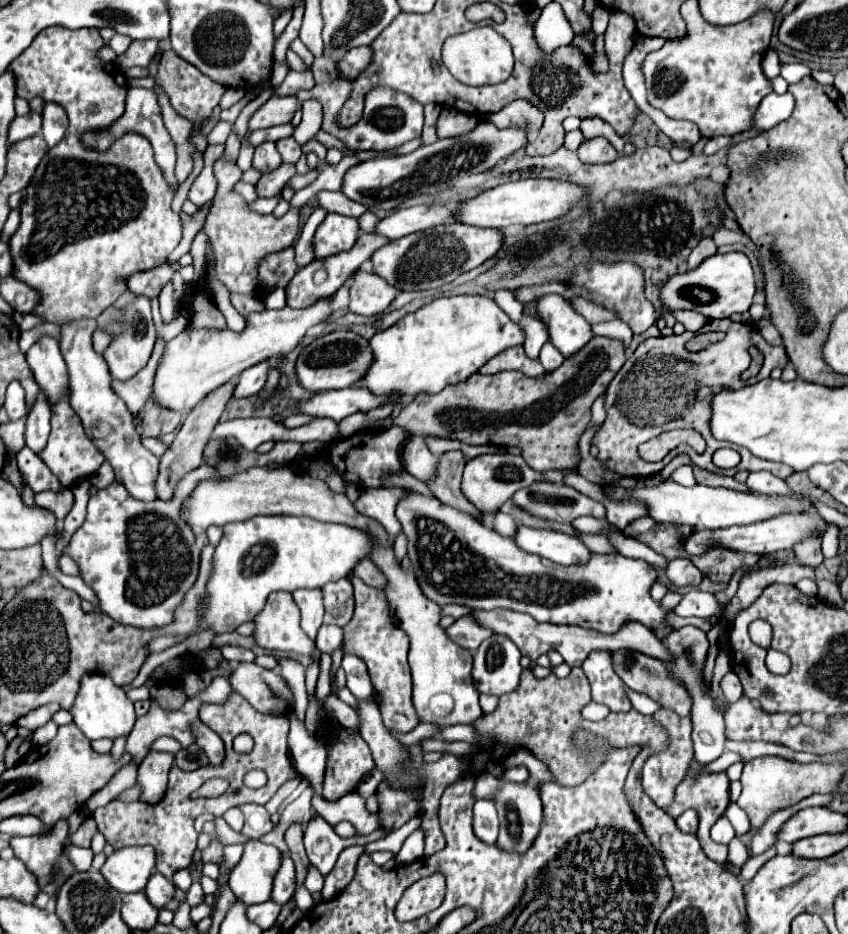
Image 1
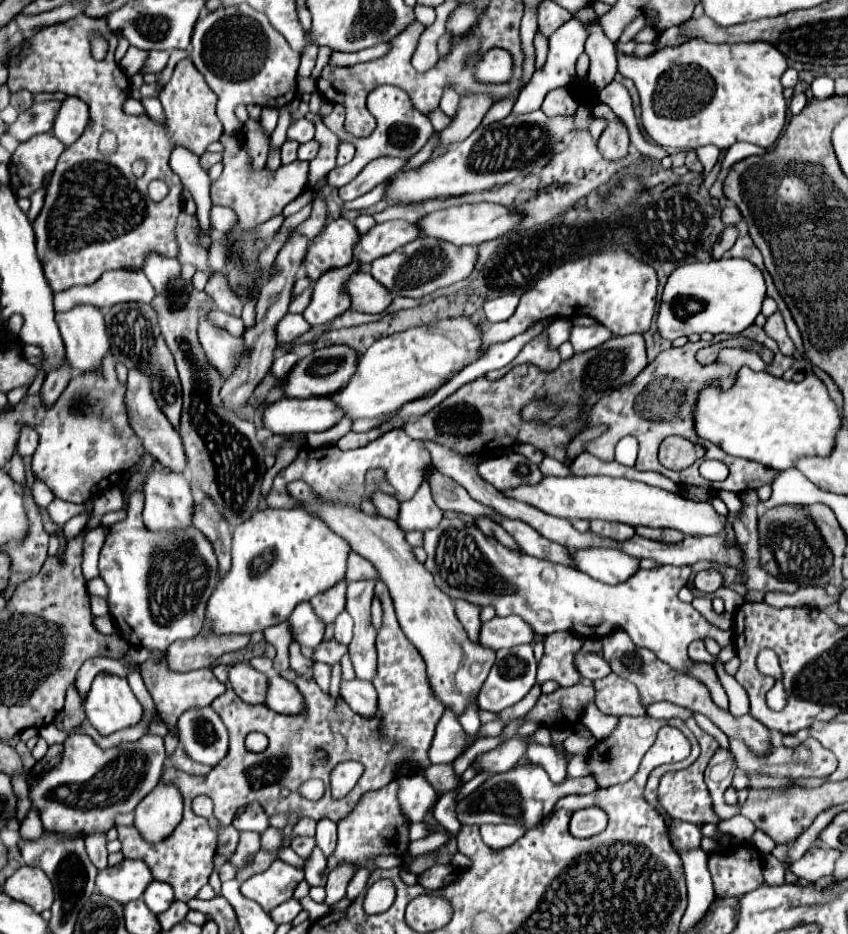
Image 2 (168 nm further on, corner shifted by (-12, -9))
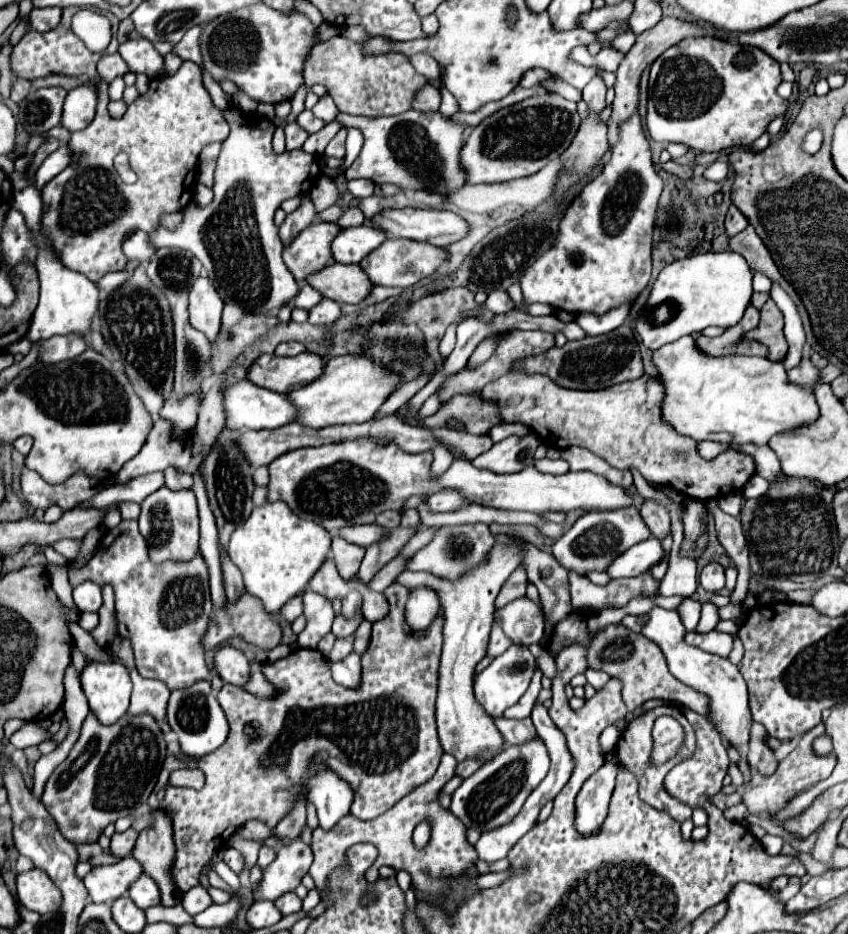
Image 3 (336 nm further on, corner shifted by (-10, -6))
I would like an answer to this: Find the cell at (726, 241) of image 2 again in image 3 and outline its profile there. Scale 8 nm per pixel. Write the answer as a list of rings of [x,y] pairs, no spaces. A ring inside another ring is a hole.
[[[729,207],[727,211],[727,217],[725,217],[725,231],[727,231],[727,237],[733,237],[737,233],[741,233],[745,227],[747,227],[747,219],[745,215],[741,215],[741,211],[737,211],[737,207]]]

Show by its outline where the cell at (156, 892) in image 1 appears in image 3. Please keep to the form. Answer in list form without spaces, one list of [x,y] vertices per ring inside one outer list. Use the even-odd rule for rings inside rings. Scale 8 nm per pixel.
[[[145,873],[129,887],[129,897],[141,909],[149,909],[149,907],[155,907],[161,903],[159,885]]]

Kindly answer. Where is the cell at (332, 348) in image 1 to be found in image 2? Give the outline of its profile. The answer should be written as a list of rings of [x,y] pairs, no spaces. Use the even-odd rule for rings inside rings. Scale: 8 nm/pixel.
[[[327,346],[313,350],[309,356],[301,358],[287,378],[281,382],[281,388],[285,396],[291,398],[311,398],[311,396],[331,396],[335,390],[341,390],[343,384],[349,382],[349,378],[355,374],[357,366],[357,354],[349,346]]]

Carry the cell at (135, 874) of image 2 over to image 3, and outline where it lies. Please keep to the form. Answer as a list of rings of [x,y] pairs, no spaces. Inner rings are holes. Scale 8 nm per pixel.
[[[127,855],[125,859],[113,863],[113,865],[97,865],[93,867],[83,883],[89,891],[91,901],[95,903],[113,903],[121,895],[129,891],[129,887],[139,879],[143,873],[141,863],[133,857]]]

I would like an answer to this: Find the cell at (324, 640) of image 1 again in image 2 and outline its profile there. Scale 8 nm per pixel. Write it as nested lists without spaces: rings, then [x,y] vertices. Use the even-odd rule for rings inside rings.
[[[343,610],[335,620],[335,640],[349,644],[351,638],[353,638],[353,622],[351,622],[351,616],[347,614],[347,610]]]

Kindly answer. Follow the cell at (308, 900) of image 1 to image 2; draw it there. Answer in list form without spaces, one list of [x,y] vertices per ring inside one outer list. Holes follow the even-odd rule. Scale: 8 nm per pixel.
[[[281,846],[277,858],[283,860],[283,862],[289,862],[289,864],[293,864],[293,866],[301,866],[301,868],[303,868],[303,860],[301,860],[289,846]]]

